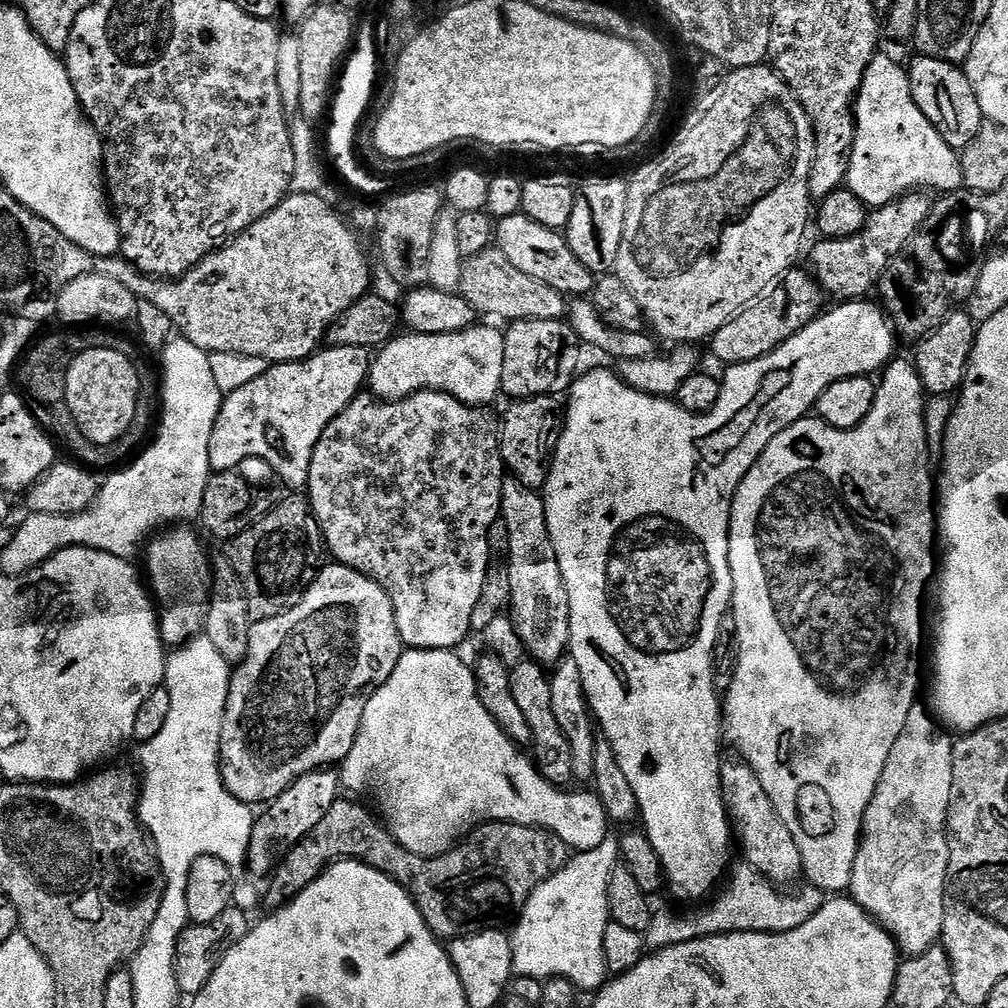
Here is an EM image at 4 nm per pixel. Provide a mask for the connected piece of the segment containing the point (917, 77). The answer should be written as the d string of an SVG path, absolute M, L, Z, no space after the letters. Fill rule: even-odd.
M923 54L917 56L917 60L910 64L912 93L926 118L944 135L945 142L951 148L963 150L986 123L974 86L968 80L968 73L948 60Z

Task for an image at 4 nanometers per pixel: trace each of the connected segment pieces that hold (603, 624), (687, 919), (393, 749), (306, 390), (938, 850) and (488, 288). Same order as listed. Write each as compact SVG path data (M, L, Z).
M861 298L837 303L837 308L829 307L823 314L811 320L801 332L778 346L774 352L745 364L731 365L727 369L726 391L710 412L687 412L675 399L651 396L649 392L632 388L615 371L607 372L604 368L596 368L593 372L585 371L572 385L566 400L566 423L548 473L546 503L548 524L552 540L556 543L556 557L559 559L562 578L566 582L570 598L570 654L576 659L581 670L585 698L588 700L591 714L598 721L599 727L604 727L603 739L607 740L614 750L622 766L622 774L626 774L636 794L641 815L644 814L643 831L658 854L667 883L668 880L672 883L672 892L680 900L704 900L711 894L712 887L720 879L723 881L729 871L728 859L731 858L732 852L728 847L734 844L734 828L730 823L730 808L722 787L722 763L720 764L722 696L715 686L717 673L712 670L712 663L716 660L716 643L722 640L724 620L732 607L732 502L736 499L736 491L740 488L745 474L755 466L768 443L791 424L805 419L811 413L808 411L811 408L813 411L819 405L821 394L830 385L842 378L872 376L893 359L892 351L896 348L896 340L898 341L897 333L887 311L879 303L871 304L870 301L871 299Z
M741 865L731 871L724 894L710 908L684 915L657 909L653 913L650 926L644 933L645 947L652 952L660 951L663 948L681 945L682 942L734 932L786 934L808 922L826 902L825 893L811 884L805 884L800 892L788 894L786 892L789 891L781 890L752 865Z
M414 648L405 650L400 655L400 661L394 670L394 674L368 700L364 717L360 723L360 733L356 735L356 741L350 750L350 754L342 762L342 784L347 791L349 788L352 792L365 792L373 800L371 803L382 813L383 823L391 832L392 837L407 852L413 852L419 856L445 856L465 838L471 837L480 825L489 822L507 822L510 824L525 824L531 828L543 828L551 833L555 839L568 845L569 849L575 850L577 853L589 852L598 846L602 846L610 836L610 832L608 832L610 813L599 795L592 790L589 790L589 792L568 792L572 790L565 790L563 787L548 781L534 763L533 757L529 753L527 756L524 750L518 747L516 741L511 740L505 734L500 723L488 713L486 706L480 701L473 669L469 665L463 664L459 655L452 650Z
M331 347L317 351L307 360L272 364L264 376L227 393L210 438L213 473L239 469L239 464L247 460L265 460L290 487L303 489L307 485L312 458L321 447L324 433L361 395L360 387L369 383L372 371L374 356L369 349Z
M917 706L910 710L910 718L906 722L906 726L902 730L902 734L898 738L898 742L894 746L894 750L890 754L890 758L886 764L886 770L880 779L880 786L876 791L872 804L868 807L868 813L864 819L864 835L860 843L860 853L856 859L854 868L854 878L850 889L851 899L871 912L889 932L896 938L896 943L909 957L920 956L933 947L941 939L946 917L949 915L950 908L946 903L946 897L950 892L950 865L954 860L954 848L950 843L950 813L954 807L954 793L956 790L956 778L954 776L954 760L953 749L954 740L947 731L940 732L941 725L931 720L922 710L923 707Z
M496 246L479 252L467 261L462 295L468 299L470 306L474 306L477 314L484 315L485 312L488 316L497 316L498 319L504 320L503 322L513 320L564 320L570 308L565 293L559 292L554 286L550 286L530 274L526 274L526 270L514 266L514 262L510 258L506 258L506 254L502 254L499 247Z

